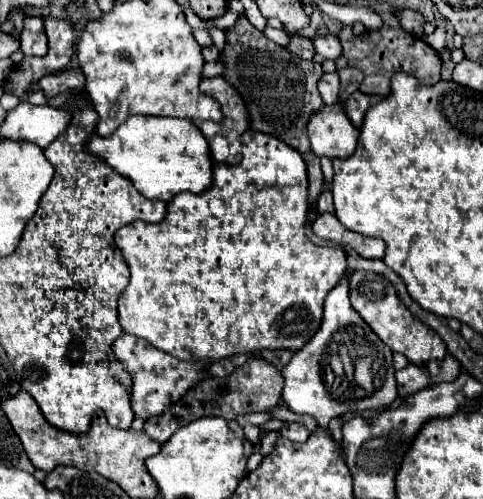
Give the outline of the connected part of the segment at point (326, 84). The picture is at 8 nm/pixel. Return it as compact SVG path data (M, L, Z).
M324 73L318 81L318 91L320 91L320 97L324 99L326 105L332 105L332 103L338 103L338 87L340 87L340 81L338 81L338 73Z

